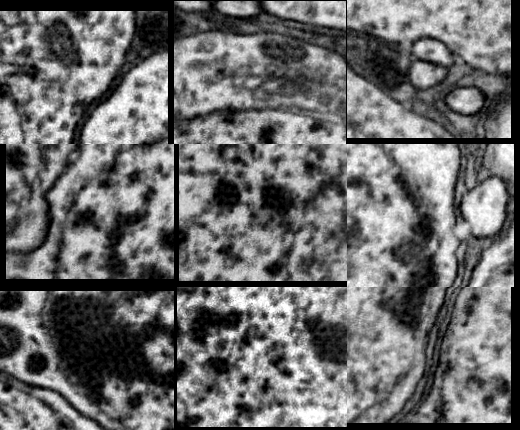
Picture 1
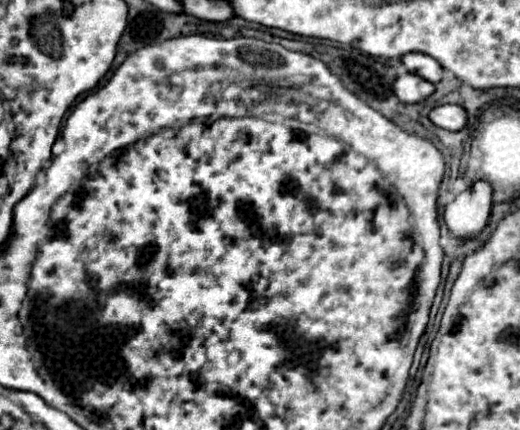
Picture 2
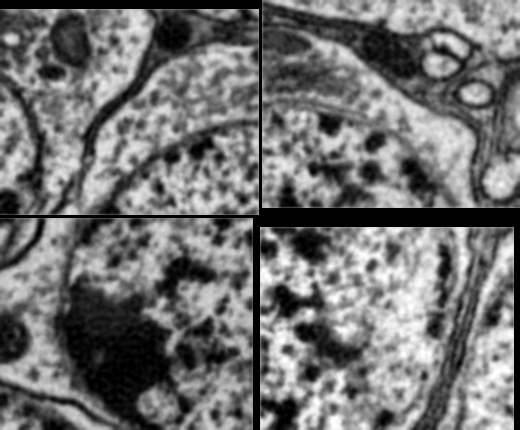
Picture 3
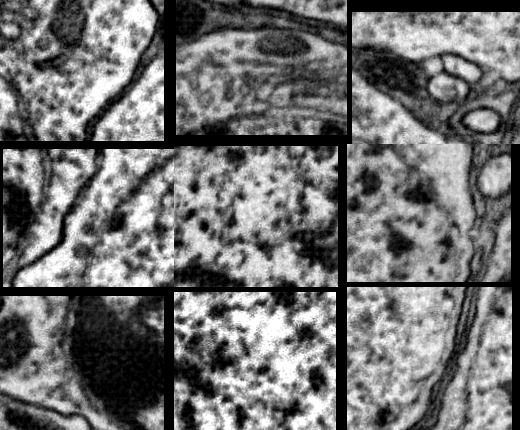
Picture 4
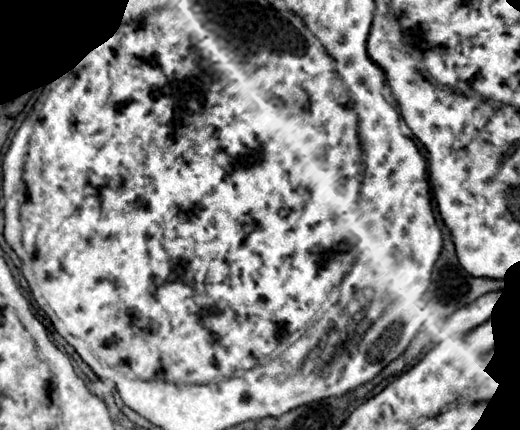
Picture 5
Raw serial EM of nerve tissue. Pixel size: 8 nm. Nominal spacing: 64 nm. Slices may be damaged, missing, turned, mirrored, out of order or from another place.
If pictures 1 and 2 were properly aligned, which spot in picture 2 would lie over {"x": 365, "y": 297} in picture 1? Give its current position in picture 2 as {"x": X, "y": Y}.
{"x": 351, "y": 315}

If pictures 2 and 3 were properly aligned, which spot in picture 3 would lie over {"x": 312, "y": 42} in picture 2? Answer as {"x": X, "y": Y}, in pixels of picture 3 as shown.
{"x": 342, "y": 26}

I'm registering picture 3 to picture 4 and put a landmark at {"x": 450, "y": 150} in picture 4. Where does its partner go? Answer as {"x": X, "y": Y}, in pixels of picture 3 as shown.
{"x": 453, "y": 141}

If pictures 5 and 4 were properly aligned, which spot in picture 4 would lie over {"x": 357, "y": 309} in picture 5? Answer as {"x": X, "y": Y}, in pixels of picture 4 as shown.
{"x": 266, "y": 88}

